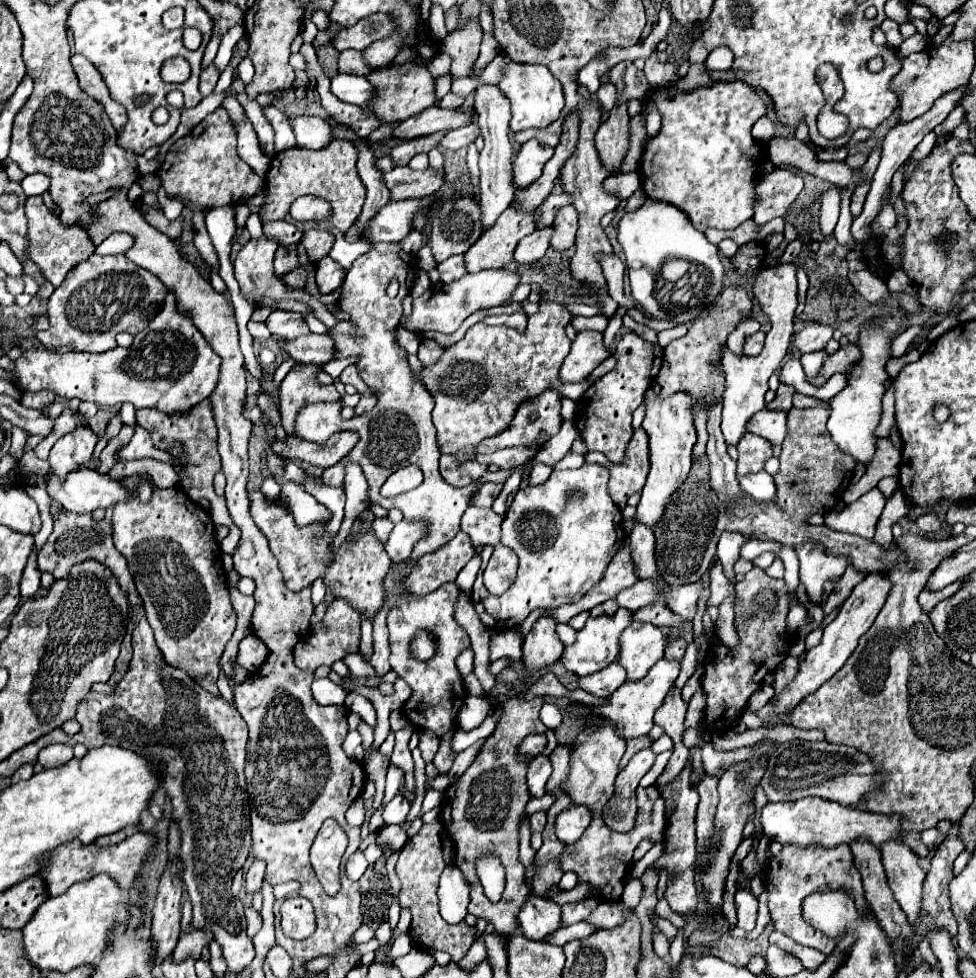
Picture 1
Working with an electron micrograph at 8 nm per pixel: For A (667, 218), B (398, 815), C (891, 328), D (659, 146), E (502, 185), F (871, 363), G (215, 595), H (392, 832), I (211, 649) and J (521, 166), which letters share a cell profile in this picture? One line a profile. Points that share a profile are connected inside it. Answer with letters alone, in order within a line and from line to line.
A
B
C F
D
E
G I
H
J

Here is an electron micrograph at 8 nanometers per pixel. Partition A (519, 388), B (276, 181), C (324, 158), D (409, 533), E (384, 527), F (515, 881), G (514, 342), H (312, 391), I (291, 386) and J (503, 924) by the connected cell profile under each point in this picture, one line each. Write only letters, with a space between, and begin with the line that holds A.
A G
B C
D
E
F J
H I

